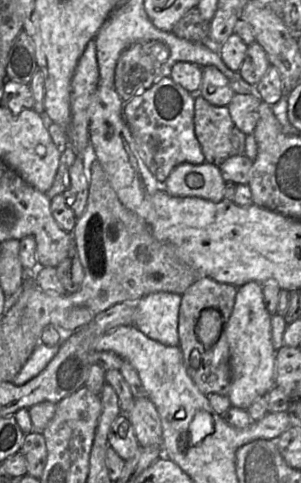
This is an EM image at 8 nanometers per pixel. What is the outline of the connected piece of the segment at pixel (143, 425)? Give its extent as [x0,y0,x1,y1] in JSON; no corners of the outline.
[127,398,162,447]

